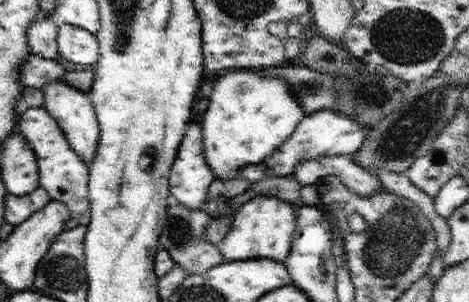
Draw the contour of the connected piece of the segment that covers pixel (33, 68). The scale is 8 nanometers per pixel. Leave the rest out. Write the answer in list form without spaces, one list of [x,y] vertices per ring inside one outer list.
[[[30,52],[28,61],[22,63],[20,84],[24,86],[42,88],[48,81],[61,78],[66,74],[65,67],[55,59],[45,59]]]

